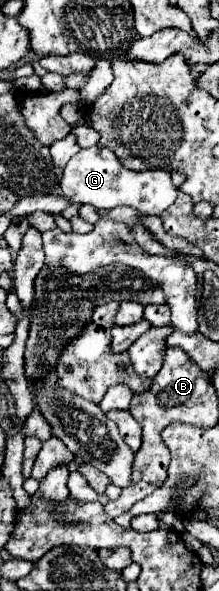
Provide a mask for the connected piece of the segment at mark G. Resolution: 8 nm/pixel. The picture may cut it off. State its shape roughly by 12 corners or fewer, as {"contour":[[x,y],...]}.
{"contour":[[106,147],[64,167],[70,203],[160,216],[178,197],[164,169],[132,171]]}

